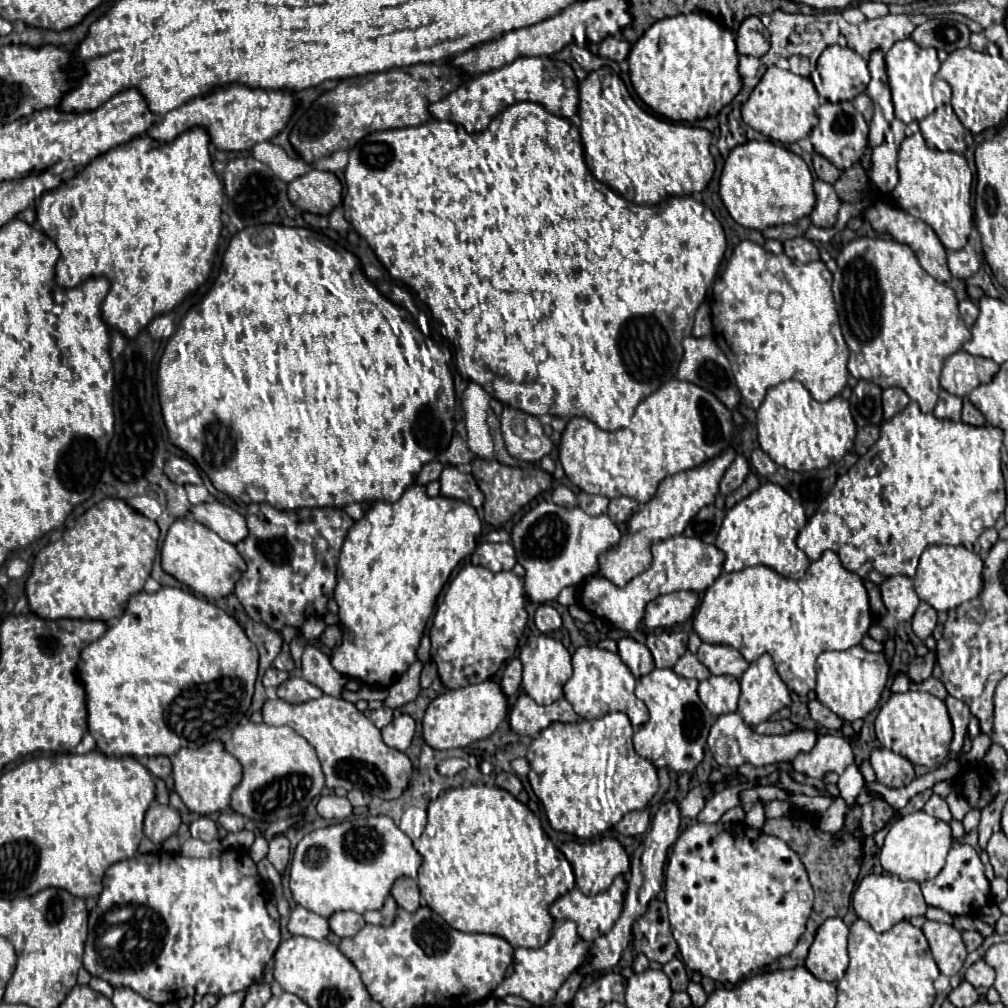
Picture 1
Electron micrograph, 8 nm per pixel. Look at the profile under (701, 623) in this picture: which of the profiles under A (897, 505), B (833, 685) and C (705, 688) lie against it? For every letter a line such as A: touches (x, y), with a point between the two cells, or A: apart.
A: touches (841, 562)
B: touches (825, 651)
C: apart

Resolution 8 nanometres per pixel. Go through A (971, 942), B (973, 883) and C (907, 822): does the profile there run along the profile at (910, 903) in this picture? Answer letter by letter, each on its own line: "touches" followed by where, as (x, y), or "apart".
A: apart
B: touches (922, 895)
C: touches (902, 879)

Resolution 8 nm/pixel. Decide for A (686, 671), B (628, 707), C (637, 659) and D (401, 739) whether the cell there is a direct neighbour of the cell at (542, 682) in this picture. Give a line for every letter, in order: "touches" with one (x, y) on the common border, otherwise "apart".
A: apart
B: touches (570, 676)
C: apart
D: apart

